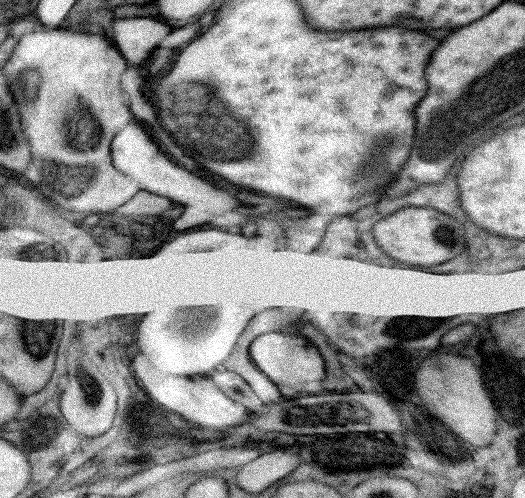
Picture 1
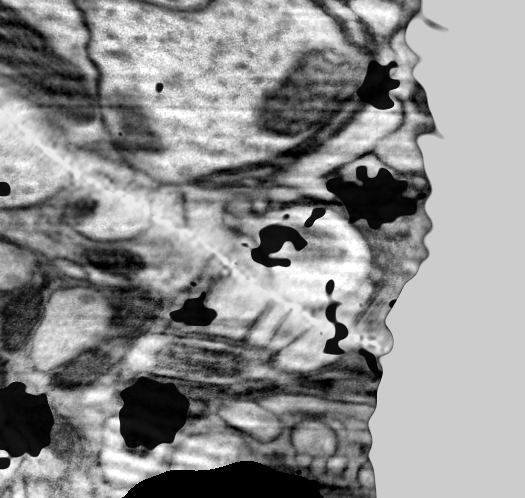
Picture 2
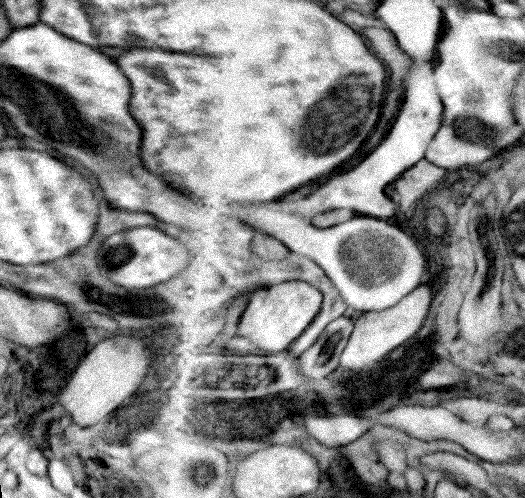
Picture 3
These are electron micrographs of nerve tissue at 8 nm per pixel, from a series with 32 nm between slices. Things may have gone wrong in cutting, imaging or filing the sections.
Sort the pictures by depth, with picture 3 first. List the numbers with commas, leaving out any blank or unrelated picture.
3, 1, 2

